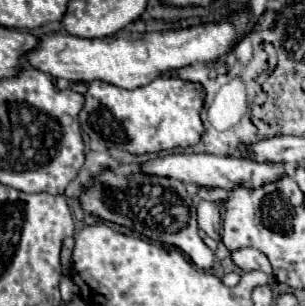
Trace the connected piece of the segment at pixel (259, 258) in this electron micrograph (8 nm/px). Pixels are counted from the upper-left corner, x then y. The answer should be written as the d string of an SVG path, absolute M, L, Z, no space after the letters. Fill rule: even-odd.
M239 248L231 252L233 264L241 268L243 272L247 270L263 270L265 274L271 276L271 264L267 262L267 256L255 248Z

